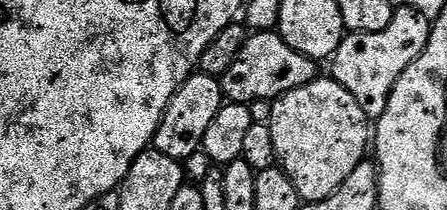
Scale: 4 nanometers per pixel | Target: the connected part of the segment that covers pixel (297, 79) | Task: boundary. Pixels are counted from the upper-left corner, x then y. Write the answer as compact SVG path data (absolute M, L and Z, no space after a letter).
M255 32L237 52L237 60L221 75L223 96L227 102L250 104L256 100L274 100L283 94L293 92L320 77L316 59L305 56L289 44L277 32Z

